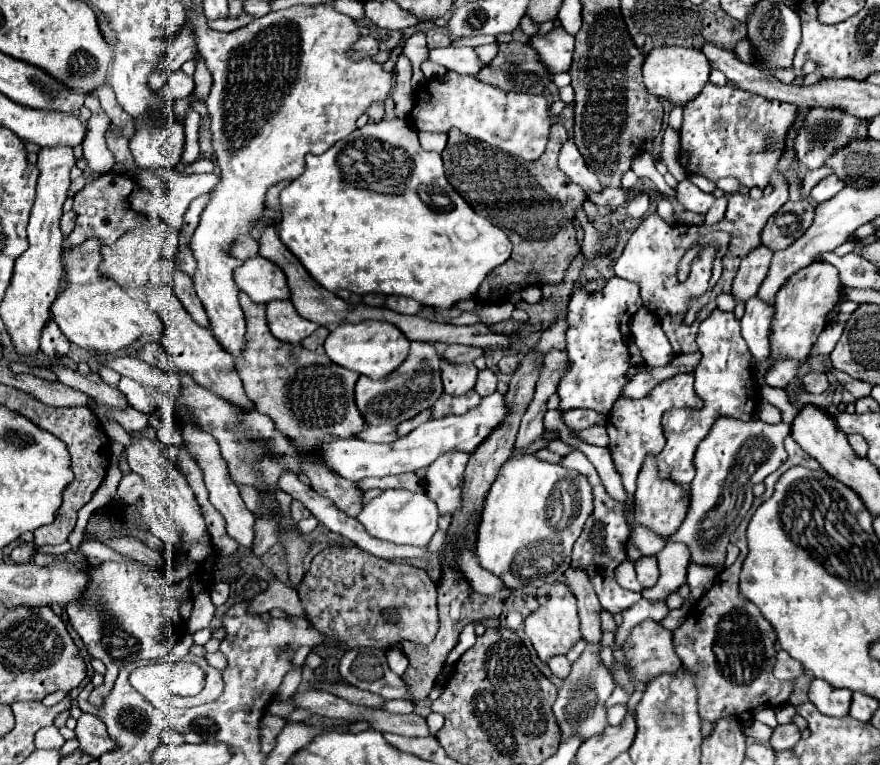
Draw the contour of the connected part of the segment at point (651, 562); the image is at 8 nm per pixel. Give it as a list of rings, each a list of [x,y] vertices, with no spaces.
[[[642,557],[642,559],[638,559],[636,573],[638,573],[638,581],[644,587],[654,587],[658,577],[660,577],[660,571],[658,571],[658,565],[656,565],[656,557]]]

